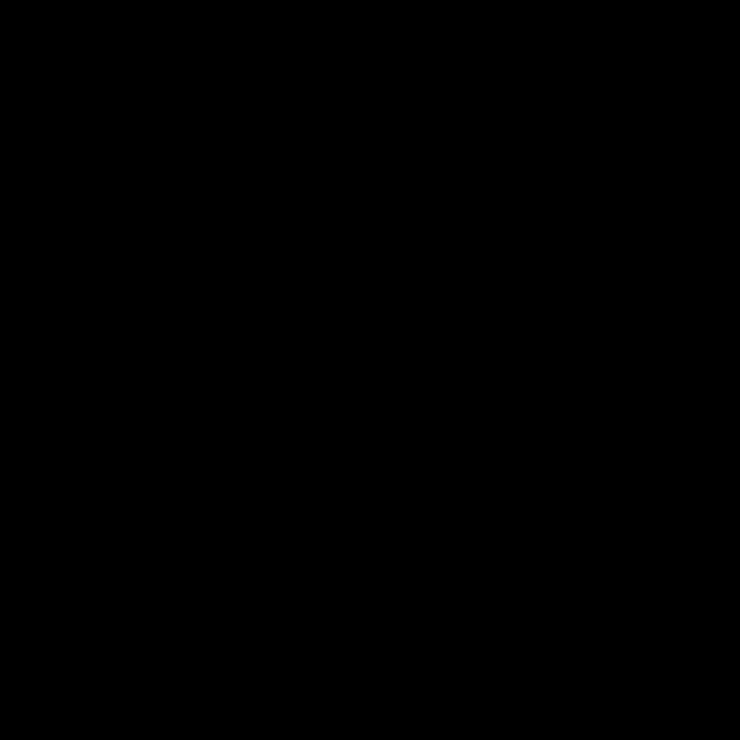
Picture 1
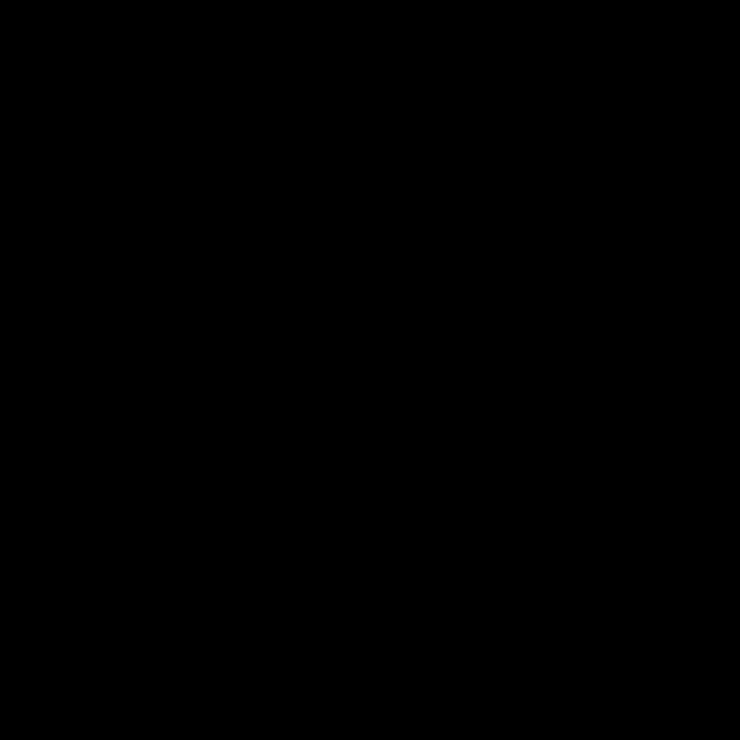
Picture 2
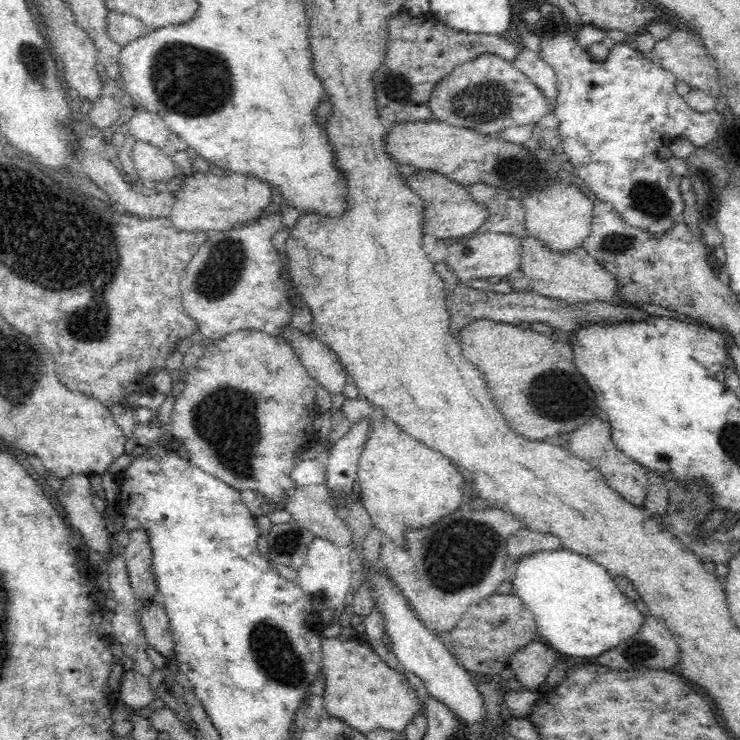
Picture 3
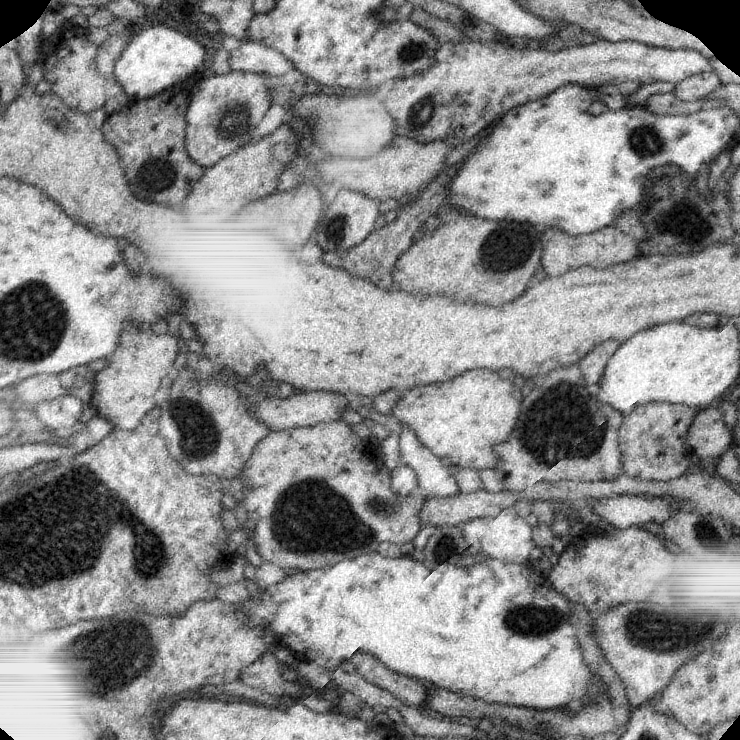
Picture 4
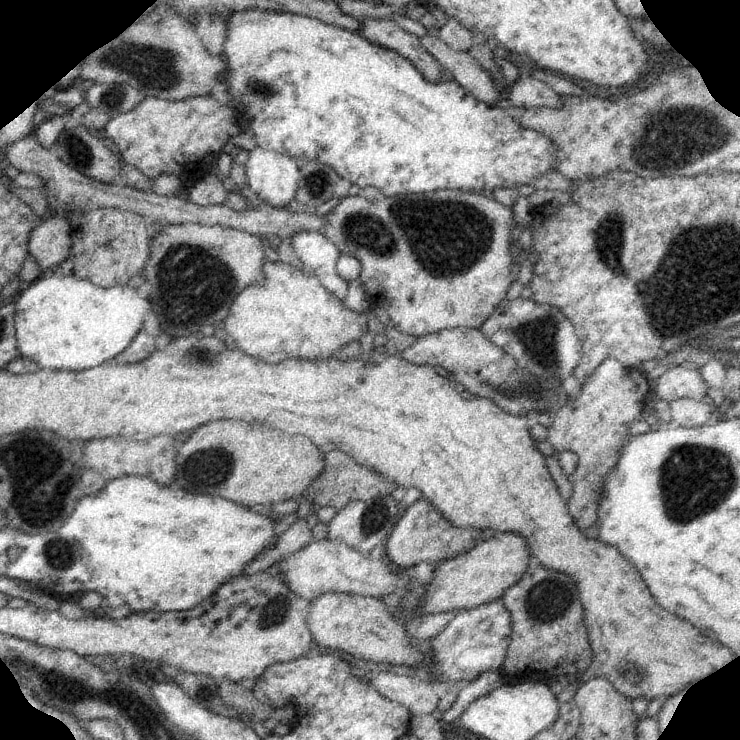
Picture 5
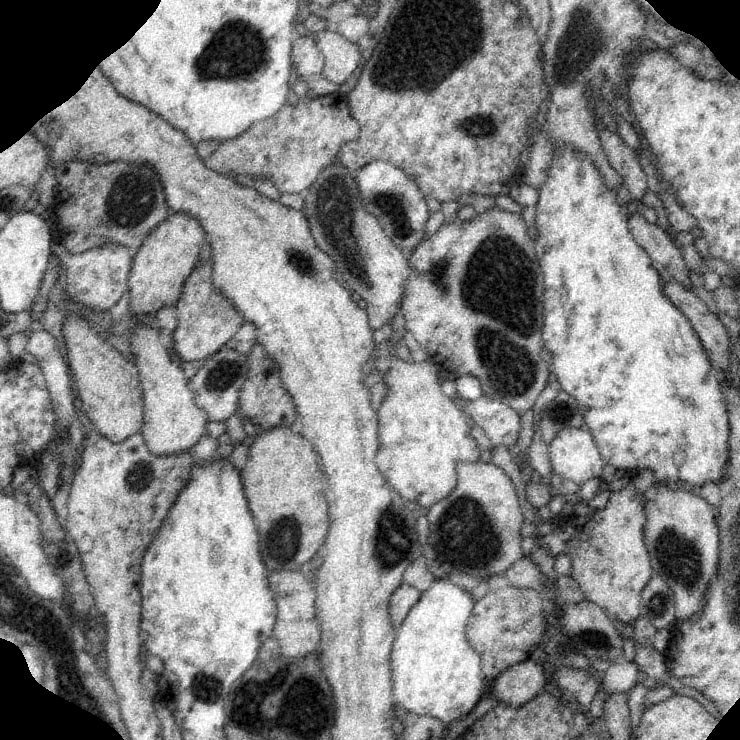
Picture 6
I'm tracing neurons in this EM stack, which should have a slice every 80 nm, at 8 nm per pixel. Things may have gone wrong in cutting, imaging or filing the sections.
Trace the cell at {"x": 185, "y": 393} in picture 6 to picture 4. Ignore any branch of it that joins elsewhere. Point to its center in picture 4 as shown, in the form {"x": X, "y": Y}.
{"x": 407, "y": 167}

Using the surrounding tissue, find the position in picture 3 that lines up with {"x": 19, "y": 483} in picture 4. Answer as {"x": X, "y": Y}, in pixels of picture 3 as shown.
{"x": 65, "y": 176}

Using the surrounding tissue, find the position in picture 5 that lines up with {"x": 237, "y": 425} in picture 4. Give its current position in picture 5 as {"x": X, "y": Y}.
{"x": 504, "y": 343}

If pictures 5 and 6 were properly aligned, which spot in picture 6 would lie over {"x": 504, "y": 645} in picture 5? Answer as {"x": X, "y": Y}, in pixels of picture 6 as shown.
{"x": 86, "y": 254}

